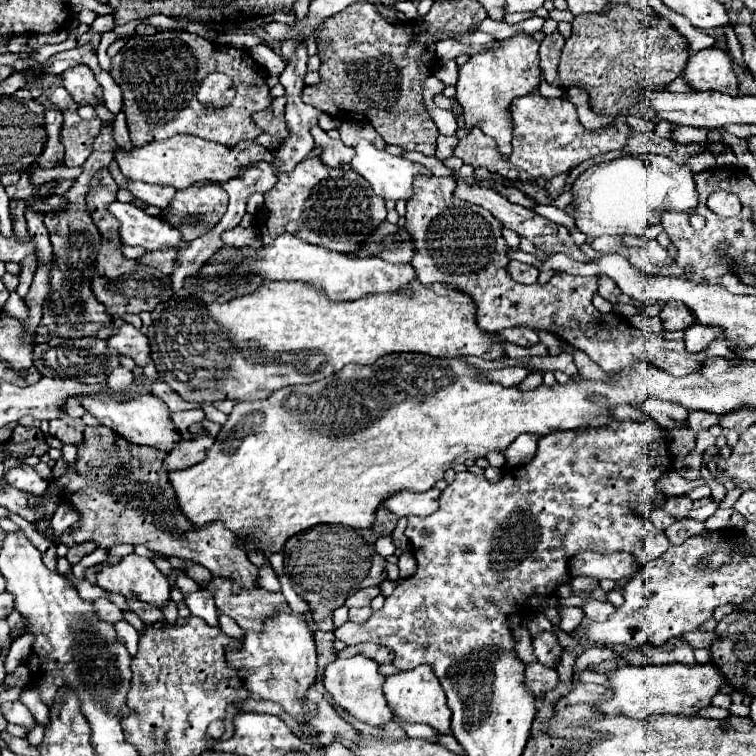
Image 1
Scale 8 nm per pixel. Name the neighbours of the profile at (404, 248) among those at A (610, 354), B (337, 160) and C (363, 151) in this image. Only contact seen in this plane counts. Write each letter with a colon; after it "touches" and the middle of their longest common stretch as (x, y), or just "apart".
A: touches (413, 243)
B: apart
C: apart

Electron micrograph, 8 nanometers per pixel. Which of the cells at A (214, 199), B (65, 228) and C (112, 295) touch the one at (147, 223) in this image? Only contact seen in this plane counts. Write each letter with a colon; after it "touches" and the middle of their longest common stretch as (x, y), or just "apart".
A: touches (175, 227)
B: apart
C: touches (116, 219)

